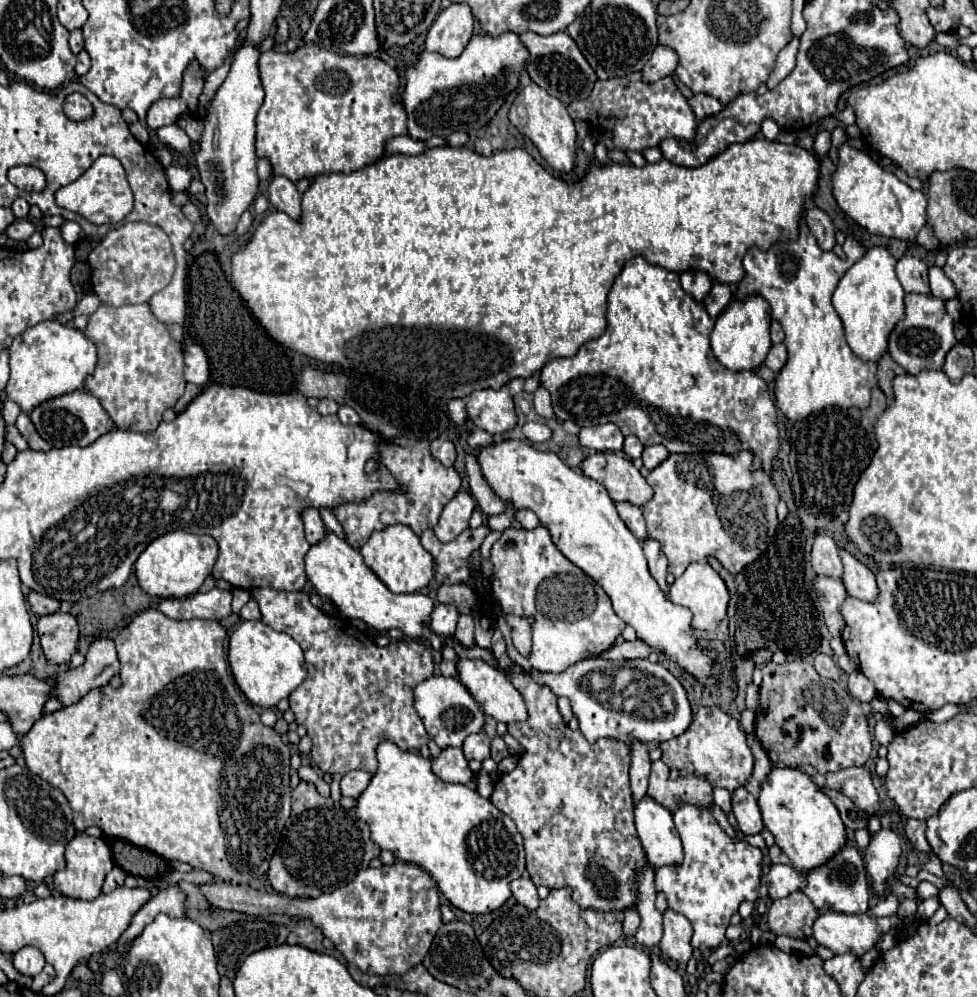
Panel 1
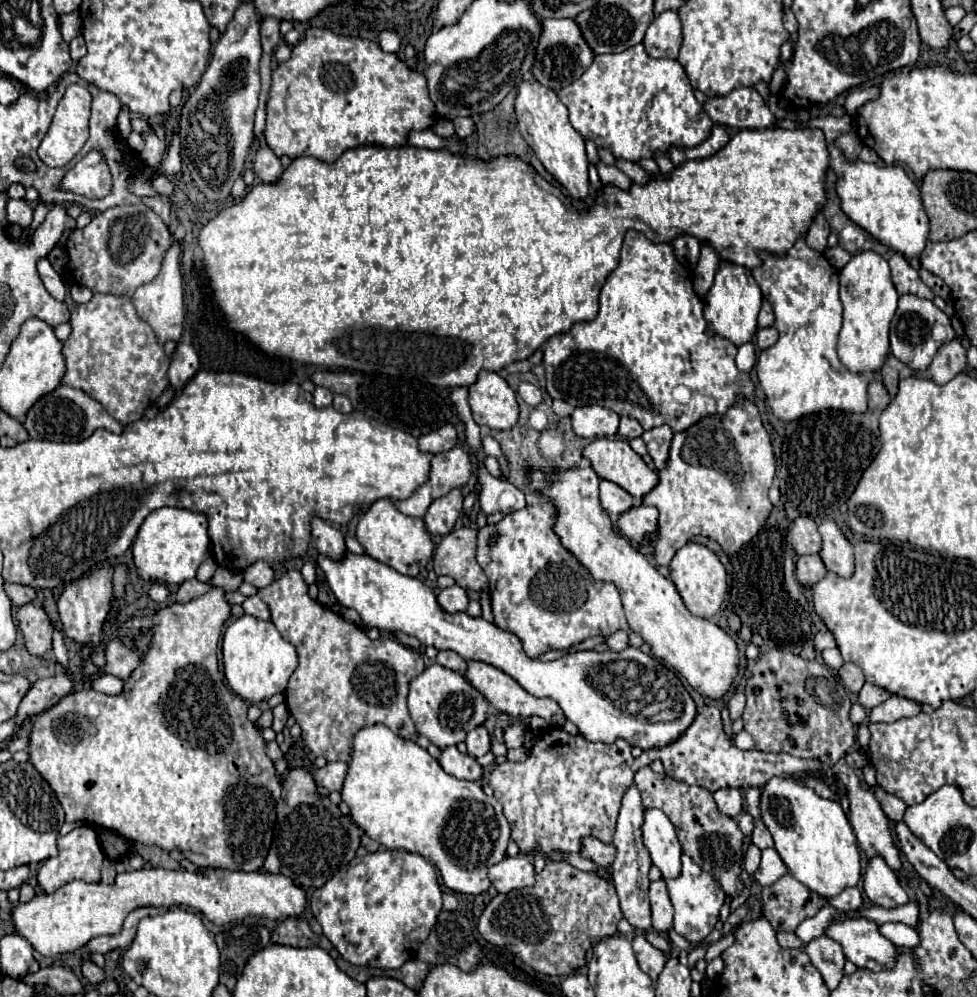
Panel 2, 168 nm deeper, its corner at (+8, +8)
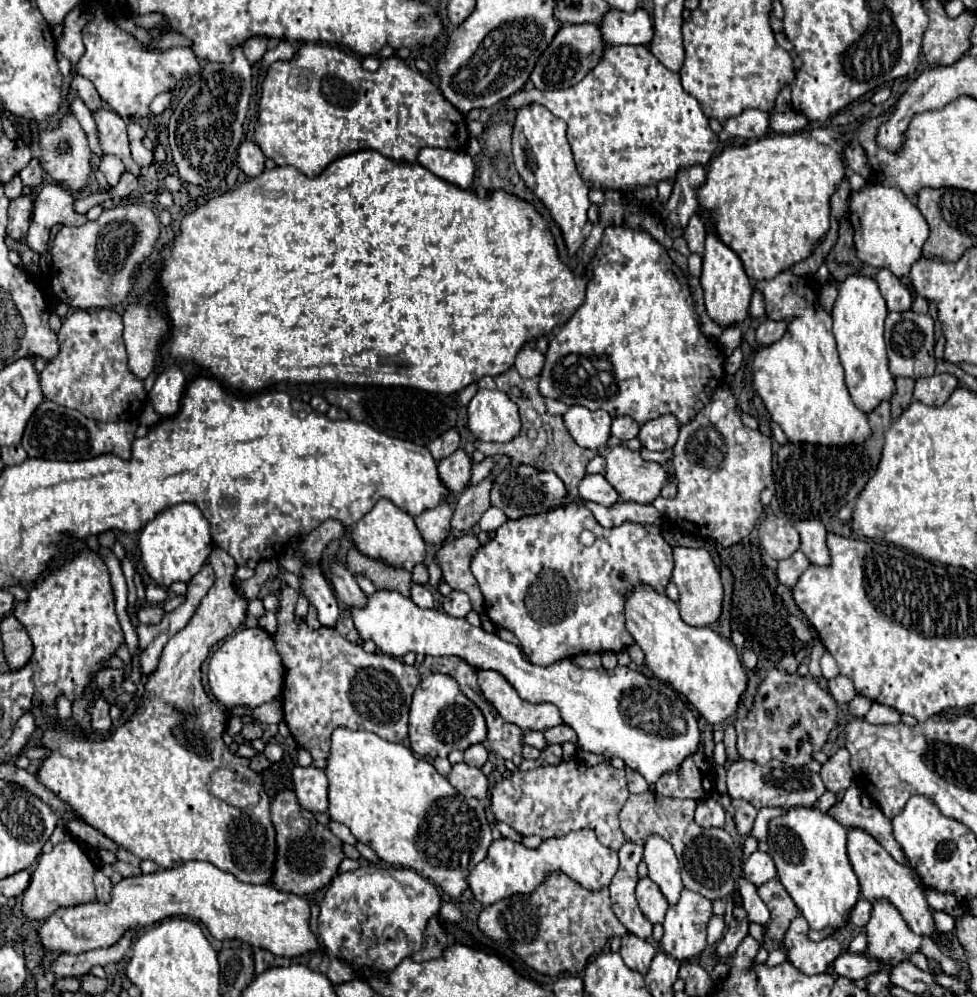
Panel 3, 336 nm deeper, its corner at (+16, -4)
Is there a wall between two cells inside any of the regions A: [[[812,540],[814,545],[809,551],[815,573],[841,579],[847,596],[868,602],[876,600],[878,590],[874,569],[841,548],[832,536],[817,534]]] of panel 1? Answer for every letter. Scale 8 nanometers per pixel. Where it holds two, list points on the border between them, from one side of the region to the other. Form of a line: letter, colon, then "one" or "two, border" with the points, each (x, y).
A: two, border (840, 547), (838, 553), (842, 566), (841, 578)

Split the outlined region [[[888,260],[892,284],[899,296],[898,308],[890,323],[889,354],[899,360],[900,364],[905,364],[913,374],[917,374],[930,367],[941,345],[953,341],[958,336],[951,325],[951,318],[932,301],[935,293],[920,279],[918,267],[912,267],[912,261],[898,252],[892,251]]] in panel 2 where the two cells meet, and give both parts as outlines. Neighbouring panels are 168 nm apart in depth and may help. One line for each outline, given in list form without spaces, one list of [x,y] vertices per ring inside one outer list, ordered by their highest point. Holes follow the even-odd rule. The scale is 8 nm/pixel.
[[[891,252],[888,256],[889,266],[891,269],[892,284],[898,292],[898,296],[907,293],[913,296],[921,297],[921,299],[929,299],[932,301],[935,298],[935,293],[920,279],[918,267],[912,267],[912,261],[906,259],[902,253]]]
[[[911,293],[899,296],[898,308],[890,323],[889,354],[899,360],[900,364],[905,364],[913,374],[926,371],[932,364],[938,348],[958,337],[951,325],[951,318],[946,315],[929,299],[921,299]]]

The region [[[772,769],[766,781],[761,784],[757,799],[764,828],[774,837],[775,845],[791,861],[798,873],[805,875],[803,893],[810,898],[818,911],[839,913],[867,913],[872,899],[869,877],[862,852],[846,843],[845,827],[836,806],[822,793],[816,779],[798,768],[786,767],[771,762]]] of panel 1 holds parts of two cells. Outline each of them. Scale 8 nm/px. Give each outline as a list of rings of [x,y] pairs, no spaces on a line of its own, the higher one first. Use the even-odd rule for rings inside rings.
[[[781,763],[771,764],[771,773],[761,784],[757,799],[764,828],[772,833],[775,845],[791,861],[792,868],[808,876],[810,871],[825,865],[846,846],[847,827],[828,795],[822,793],[819,783],[816,787],[816,779],[798,768]]]
[[[849,844],[825,865],[817,867],[805,876],[803,893],[810,898],[818,911],[837,911],[839,913],[867,913],[872,899],[869,890],[869,877],[863,861],[862,852]]]

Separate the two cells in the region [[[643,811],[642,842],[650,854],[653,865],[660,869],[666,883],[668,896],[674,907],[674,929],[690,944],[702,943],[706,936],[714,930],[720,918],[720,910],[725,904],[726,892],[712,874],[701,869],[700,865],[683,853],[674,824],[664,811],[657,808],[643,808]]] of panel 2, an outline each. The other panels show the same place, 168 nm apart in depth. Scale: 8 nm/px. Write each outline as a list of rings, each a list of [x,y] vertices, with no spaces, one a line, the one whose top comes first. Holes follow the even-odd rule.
[[[643,808],[644,822],[641,825],[642,842],[644,848],[650,854],[653,865],[660,869],[663,878],[676,878],[681,871],[681,847],[674,824],[666,816],[666,813],[657,808]]]
[[[681,853],[681,871],[676,878],[664,878],[669,899],[674,907],[673,925],[676,933],[685,937],[690,944],[702,943],[714,930],[720,910],[725,904],[726,892],[716,878],[708,871],[701,869],[686,853]]]

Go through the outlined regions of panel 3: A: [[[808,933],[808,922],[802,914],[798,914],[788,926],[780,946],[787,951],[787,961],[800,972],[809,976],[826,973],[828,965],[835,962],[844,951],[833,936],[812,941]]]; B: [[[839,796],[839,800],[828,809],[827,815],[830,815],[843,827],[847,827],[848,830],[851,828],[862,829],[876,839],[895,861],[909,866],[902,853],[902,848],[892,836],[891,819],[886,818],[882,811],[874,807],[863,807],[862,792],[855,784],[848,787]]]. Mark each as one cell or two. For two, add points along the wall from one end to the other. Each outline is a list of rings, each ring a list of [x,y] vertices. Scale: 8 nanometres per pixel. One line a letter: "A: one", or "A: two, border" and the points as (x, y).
A: one
B: one

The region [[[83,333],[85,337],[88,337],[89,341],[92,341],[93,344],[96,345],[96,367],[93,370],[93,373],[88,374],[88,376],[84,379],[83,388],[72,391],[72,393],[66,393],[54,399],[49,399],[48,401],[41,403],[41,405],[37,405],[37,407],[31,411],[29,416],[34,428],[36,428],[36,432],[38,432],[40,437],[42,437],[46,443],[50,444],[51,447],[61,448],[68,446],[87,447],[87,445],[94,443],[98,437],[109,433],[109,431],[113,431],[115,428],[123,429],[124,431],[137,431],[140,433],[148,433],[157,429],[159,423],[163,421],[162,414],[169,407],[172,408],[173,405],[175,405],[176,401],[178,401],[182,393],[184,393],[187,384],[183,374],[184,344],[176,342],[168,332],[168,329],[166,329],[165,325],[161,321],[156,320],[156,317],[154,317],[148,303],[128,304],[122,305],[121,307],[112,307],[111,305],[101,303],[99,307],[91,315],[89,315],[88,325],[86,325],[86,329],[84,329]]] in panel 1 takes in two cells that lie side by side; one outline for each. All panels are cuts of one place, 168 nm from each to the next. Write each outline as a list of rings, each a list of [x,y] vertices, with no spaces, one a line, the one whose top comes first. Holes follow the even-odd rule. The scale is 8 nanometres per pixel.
[[[101,303],[83,331],[96,345],[97,362],[83,388],[99,399],[115,428],[148,433],[158,428],[162,414],[184,393],[184,344],[178,343],[156,320],[148,303],[112,307]]]
[[[85,388],[49,399],[41,403],[41,405],[37,405],[29,416],[34,428],[36,428],[36,432],[53,448],[87,447],[101,435],[105,435],[115,429],[112,418],[105,411],[99,399],[90,395]]]

